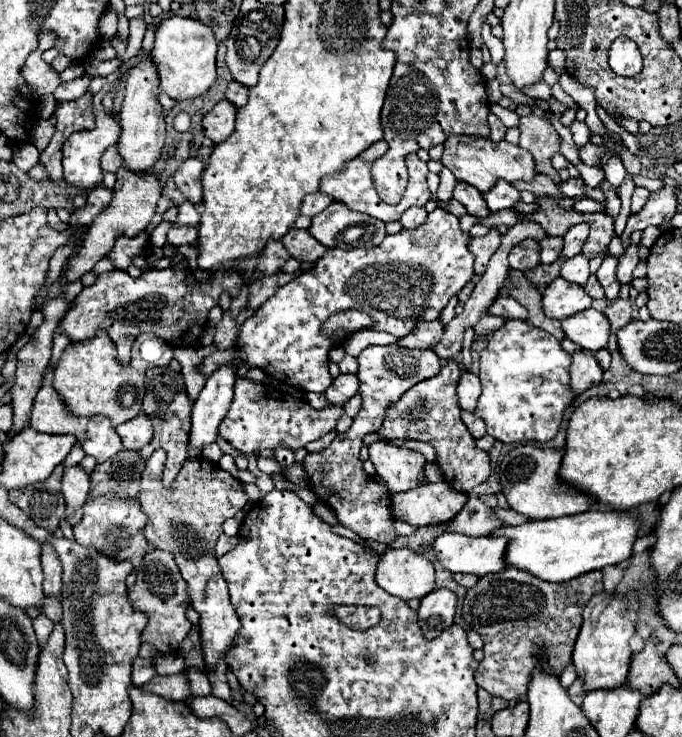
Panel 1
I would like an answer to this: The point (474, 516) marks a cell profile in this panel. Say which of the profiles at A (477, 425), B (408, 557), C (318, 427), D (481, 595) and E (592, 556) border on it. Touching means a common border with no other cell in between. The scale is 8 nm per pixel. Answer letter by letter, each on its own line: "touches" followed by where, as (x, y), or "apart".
A: apart
B: apart
C: apart
D: apart
E: touches (495, 528)

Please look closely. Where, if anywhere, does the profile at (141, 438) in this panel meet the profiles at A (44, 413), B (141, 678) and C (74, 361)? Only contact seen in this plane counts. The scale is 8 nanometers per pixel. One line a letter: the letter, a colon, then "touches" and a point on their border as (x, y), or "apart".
A: apart
B: apart
C: touches (128, 419)

